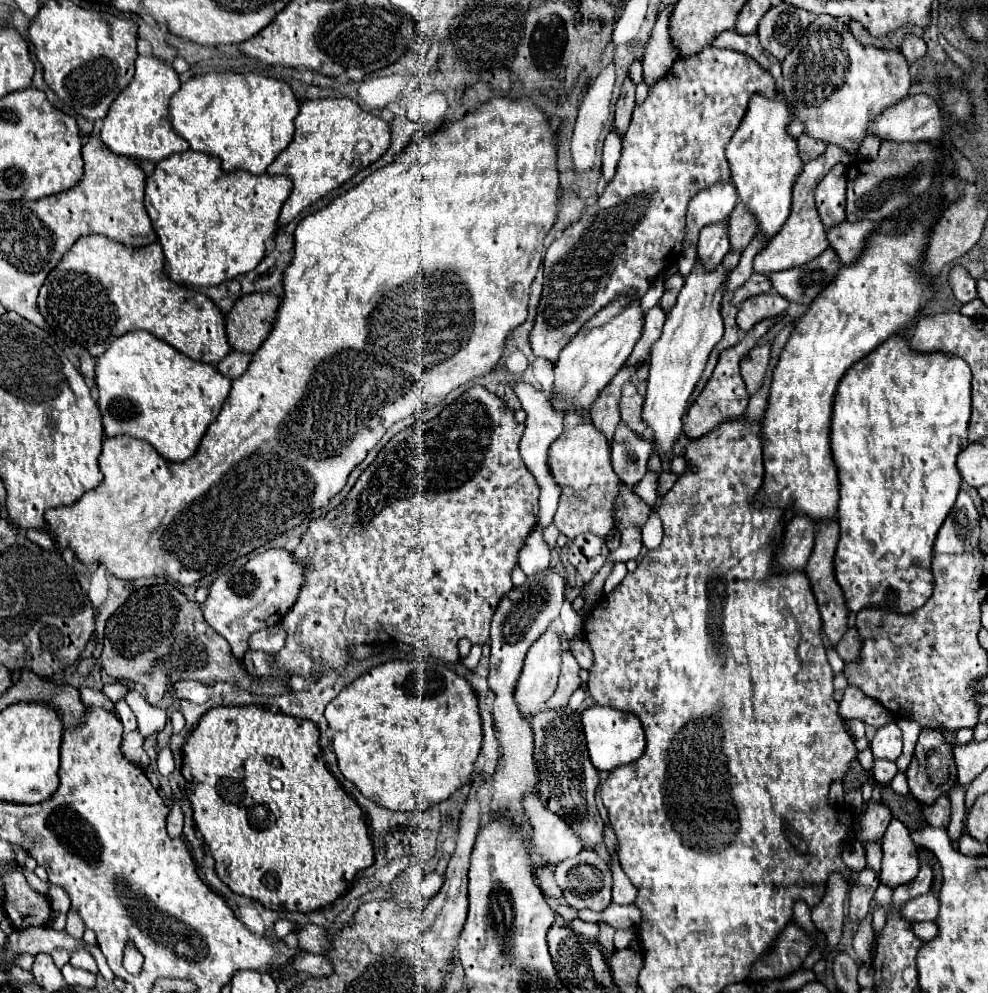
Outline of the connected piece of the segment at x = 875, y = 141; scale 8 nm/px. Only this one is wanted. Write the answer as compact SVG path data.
M866 137L860 145L858 157L860 159L876 159L878 155L878 147L880 147L880 139L878 137Z

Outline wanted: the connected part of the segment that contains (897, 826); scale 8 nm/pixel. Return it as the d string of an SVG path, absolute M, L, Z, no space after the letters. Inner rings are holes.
M892 819L888 831L884 833L884 861L880 877L892 889L910 883L920 871L918 847L910 839L908 829L898 819Z

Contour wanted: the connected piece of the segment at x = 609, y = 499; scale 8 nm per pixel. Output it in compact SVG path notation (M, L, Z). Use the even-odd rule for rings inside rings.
M584 421L564 431L552 443L548 463L556 483L562 487L562 497L554 515L554 523L560 533L564 533L568 539L574 539L584 531L606 537L616 527L612 519L612 503L616 501L616 495L622 487L620 477L610 465L608 439L596 427L592 427L590 421Z

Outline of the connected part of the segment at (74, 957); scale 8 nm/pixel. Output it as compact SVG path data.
M76 951L76 953L72 953L70 956L70 963L76 965L76 967L82 967L82 969L86 969L86 971L92 971L94 975L98 975L96 961L94 961L92 955L86 953L86 951Z

